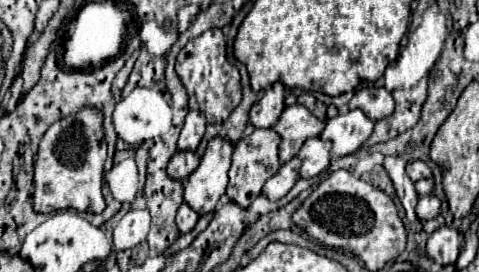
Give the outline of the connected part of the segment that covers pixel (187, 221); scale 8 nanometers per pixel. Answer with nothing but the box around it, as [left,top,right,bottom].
[176,203,198,233]

